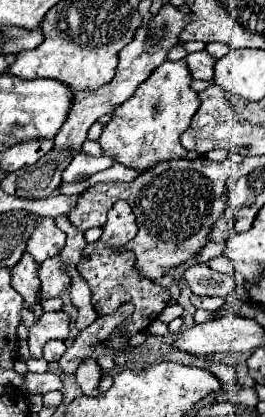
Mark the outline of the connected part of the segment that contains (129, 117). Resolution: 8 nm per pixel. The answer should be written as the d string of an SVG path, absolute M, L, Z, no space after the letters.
M183 60L163 62L159 68L155 68L153 74L143 82L143 86L139 86L139 90L127 102L113 110L113 118L99 138L103 156L111 156L115 162L129 168L153 166L157 162L177 158L199 158L199 154L187 152L179 144L179 136L183 134L183 130L187 130L191 118L201 104L197 92L193 92L189 84L191 74Z

